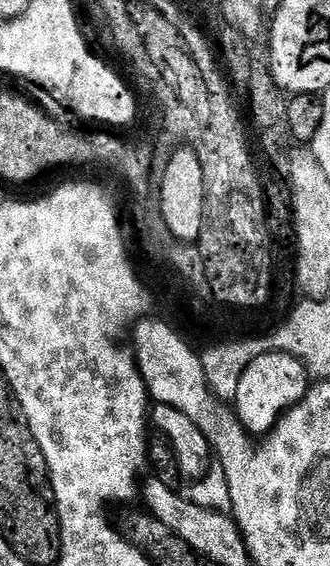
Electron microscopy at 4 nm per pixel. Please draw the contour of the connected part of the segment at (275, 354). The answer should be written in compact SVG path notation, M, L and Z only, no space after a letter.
M270 351L255 359L250 369L242 373L242 381L238 381L238 393L234 400L236 416L253 436L263 437L283 418L285 411L301 403L308 394L309 386L308 370L299 359L282 351Z

